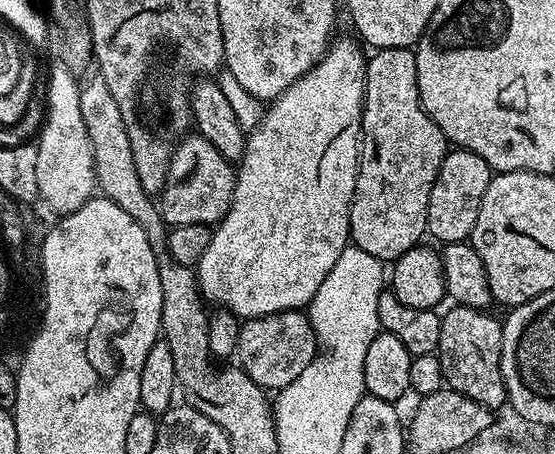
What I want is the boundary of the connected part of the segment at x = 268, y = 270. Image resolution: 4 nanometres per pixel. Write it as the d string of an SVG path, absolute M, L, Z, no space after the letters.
M335 38L327 47L326 56L308 73L304 73L304 77L296 80L283 95L279 95L277 99L273 100L263 110L260 125L256 125L254 130L247 134L246 151L236 167L232 205L225 217L213 228L208 249L204 253L204 257L200 257L196 268L198 288L202 291L202 298L207 304L213 305L215 303L213 305L215 308L228 310L242 321L281 311L297 311L305 308L312 301L316 289L320 289L324 277L328 277L328 273L332 273L332 265L336 265L340 253L344 253L344 249L351 242L350 206L354 200L356 177L358 176L362 109L366 105L366 61L368 55L362 50L364 50L363 44L357 38Z

